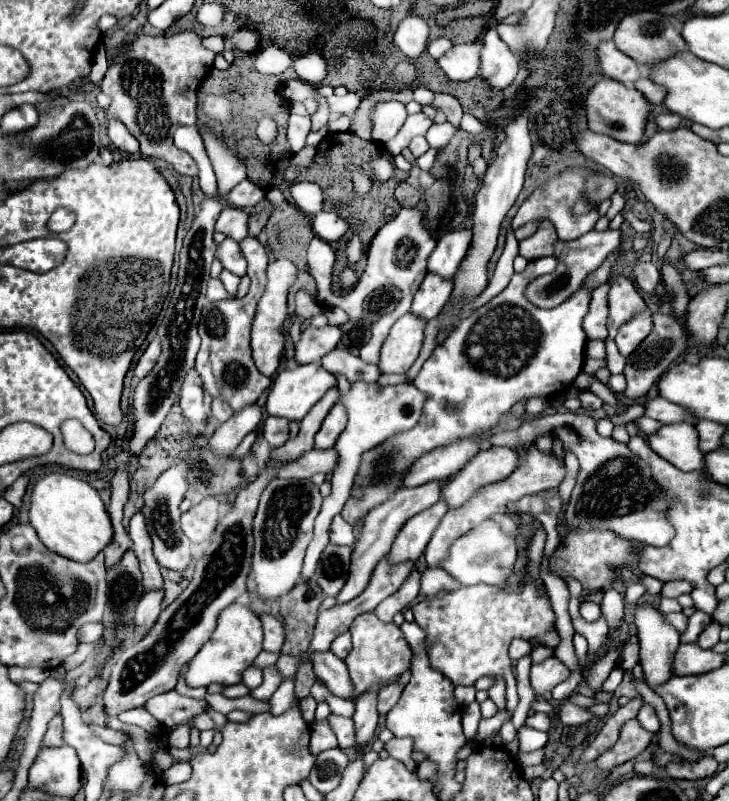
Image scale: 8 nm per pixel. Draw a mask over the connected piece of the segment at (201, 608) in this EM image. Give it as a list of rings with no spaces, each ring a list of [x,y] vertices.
[[[338,389],[328,391],[328,395],[324,395],[324,399],[320,399],[320,403],[316,403],[316,407],[312,407],[312,411],[300,421],[300,433],[288,439],[282,447],[272,449],[268,467],[252,483],[240,489],[236,501],[232,503],[230,513],[224,515],[216,525],[212,543],[206,549],[202,561],[196,563],[190,585],[182,591],[182,595],[172,605],[162,609],[160,619],[156,621],[156,627],[152,627],[152,631],[148,631],[144,639],[140,639],[138,643],[122,651],[120,659],[116,661],[116,667],[112,669],[110,683],[102,695],[104,713],[108,717],[118,715],[126,709],[142,707],[150,697],[174,689],[182,667],[188,665],[188,661],[200,651],[200,647],[212,635],[220,611],[232,605],[246,591],[246,579],[250,573],[250,557],[252,557],[252,545],[254,545],[252,519],[256,515],[260,495],[268,487],[272,477],[276,477],[276,467],[280,463],[292,463],[314,447],[314,435],[318,433],[324,417],[328,415],[328,411],[334,407],[338,399],[340,399]]]

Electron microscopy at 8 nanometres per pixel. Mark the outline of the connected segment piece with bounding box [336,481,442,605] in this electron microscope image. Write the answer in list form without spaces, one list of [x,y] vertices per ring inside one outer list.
[[[430,481],[430,483],[424,483],[416,489],[398,489],[388,501],[384,501],[382,505],[374,507],[368,515],[366,515],[366,521],[364,521],[364,527],[362,527],[362,535],[358,537],[356,545],[354,545],[354,551],[352,551],[352,565],[350,565],[350,575],[348,575],[348,581],[346,585],[342,587],[342,591],[336,595],[336,605],[340,603],[348,603],[352,601],[354,597],[358,597],[366,585],[370,583],[370,577],[372,577],[372,571],[374,567],[378,565],[378,561],[382,557],[386,557],[386,553],[390,551],[390,545],[394,541],[394,537],[398,535],[400,527],[416,513],[422,513],[424,509],[432,507],[434,503],[438,503],[442,497],[442,485],[440,481]]]

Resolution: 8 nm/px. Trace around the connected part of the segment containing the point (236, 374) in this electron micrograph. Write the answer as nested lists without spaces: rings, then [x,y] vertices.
[[[244,237],[240,243],[240,251],[246,257],[247,276],[250,278],[250,291],[244,299],[226,299],[218,303],[208,303],[202,311],[200,319],[200,337],[202,347],[196,357],[196,371],[202,377],[204,391],[212,397],[220,397],[226,401],[234,411],[240,411],[248,405],[254,405],[258,397],[270,387],[270,377],[262,375],[254,361],[252,361],[252,349],[250,349],[250,329],[252,319],[256,313],[256,305],[264,293],[266,287],[266,267],[268,267],[268,255],[262,243],[256,237]]]

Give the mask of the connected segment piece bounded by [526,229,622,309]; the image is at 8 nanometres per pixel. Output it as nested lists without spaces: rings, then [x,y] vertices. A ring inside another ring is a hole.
[[[608,229],[602,233],[590,231],[588,235],[582,235],[580,239],[574,239],[574,241],[556,241],[554,257],[558,259],[558,267],[550,275],[540,275],[540,277],[532,279],[526,287],[526,299],[540,309],[558,307],[560,303],[564,303],[578,291],[578,287],[582,285],[582,281],[588,273],[592,273],[594,269],[598,269],[602,265],[602,261],[620,245],[620,239],[622,239],[620,231]]]

